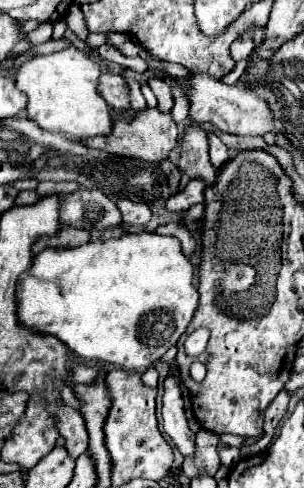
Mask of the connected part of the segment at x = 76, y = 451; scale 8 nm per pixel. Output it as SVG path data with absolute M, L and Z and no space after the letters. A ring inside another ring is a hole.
M53 406L53 414L57 418L59 434L67 442L65 448L67 448L69 456L79 458L89 446L89 436L87 436L83 416L77 410L69 408L69 406Z

